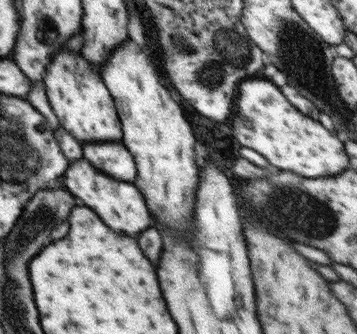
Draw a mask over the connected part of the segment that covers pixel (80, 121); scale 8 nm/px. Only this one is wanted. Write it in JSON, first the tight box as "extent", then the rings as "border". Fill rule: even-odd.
{"extent":[43,48,123,145],"border":[[[63,48],[51,57],[43,74],[46,95],[60,126],[69,131],[82,145],[86,142],[123,142],[122,121],[113,94],[105,86],[102,76],[95,73],[81,52],[71,53]]]}

